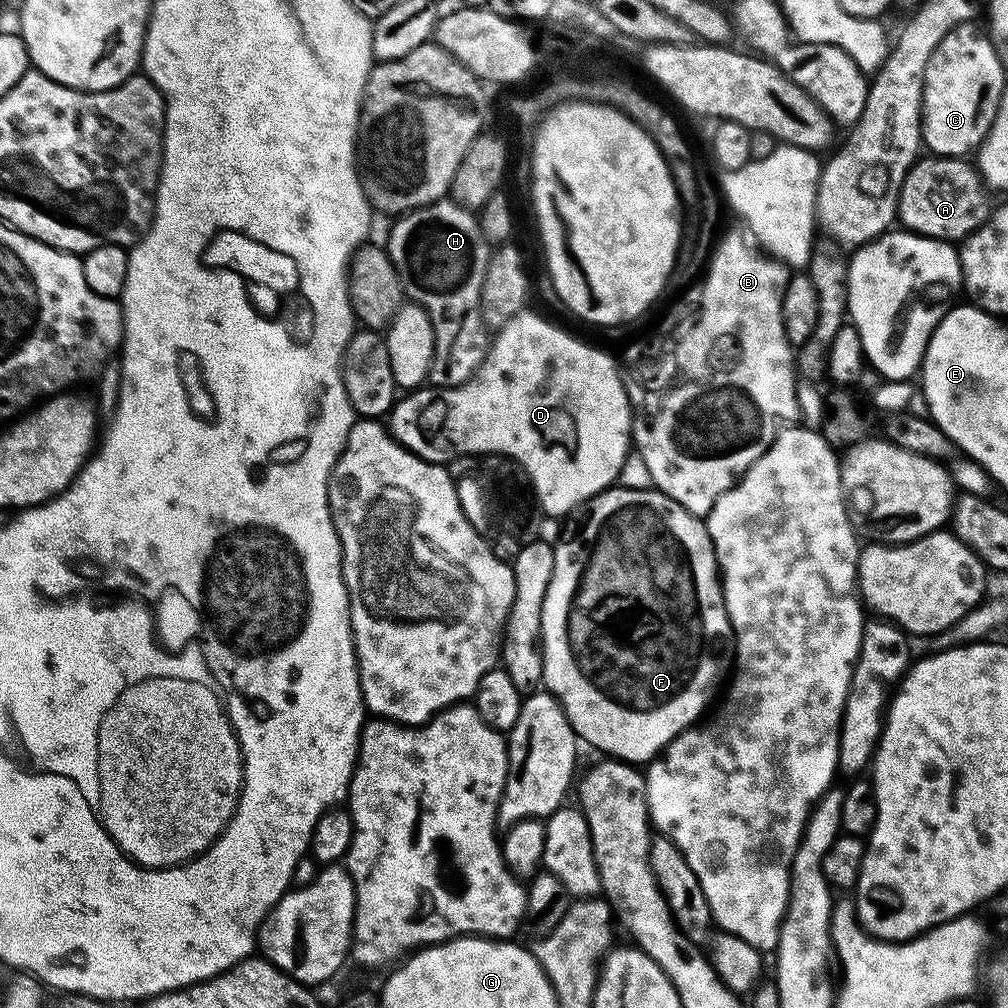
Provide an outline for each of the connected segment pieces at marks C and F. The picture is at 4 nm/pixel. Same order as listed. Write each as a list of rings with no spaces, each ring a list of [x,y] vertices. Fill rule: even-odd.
[[[971,23],[960,24],[950,30],[938,42],[934,54],[930,54],[930,62],[924,75],[924,111],[922,113],[922,140],[929,153],[937,156],[967,157],[979,149],[980,143],[994,126],[994,118],[998,114],[998,106],[1002,94],[1006,90],[1004,73],[1006,67],[1001,62],[989,37],[972,28]]]
[[[613,486],[592,497],[583,509],[584,521],[581,522],[580,529],[565,544],[555,545],[554,574],[550,578],[550,586],[546,590],[542,606],[542,684],[559,700],[570,726],[583,743],[585,740],[586,743],[593,744],[598,751],[604,752],[600,754],[605,757],[622,760],[633,766],[644,766],[655,760],[675,736],[693,727],[705,715],[704,703],[708,696],[714,695],[720,679],[729,675],[730,665],[734,660],[734,637],[724,605],[724,589],[718,575],[716,551],[708,536],[707,523],[701,517],[690,514],[690,510],[674,502],[674,498],[670,498],[665,492],[653,490],[651,487],[620,487]]]

